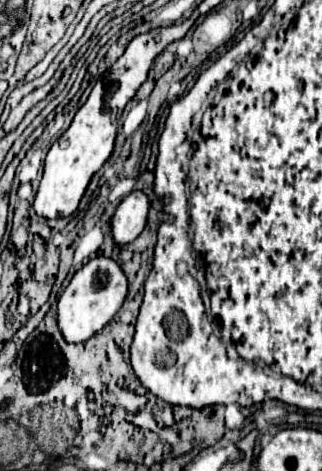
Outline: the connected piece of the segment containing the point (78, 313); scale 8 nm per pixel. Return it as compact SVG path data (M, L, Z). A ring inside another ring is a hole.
M105 256L89 260L81 270L75 272L69 286L57 300L57 326L65 342L77 344L95 336L119 312L125 296L127 296L127 278L119 268L119 264Z

